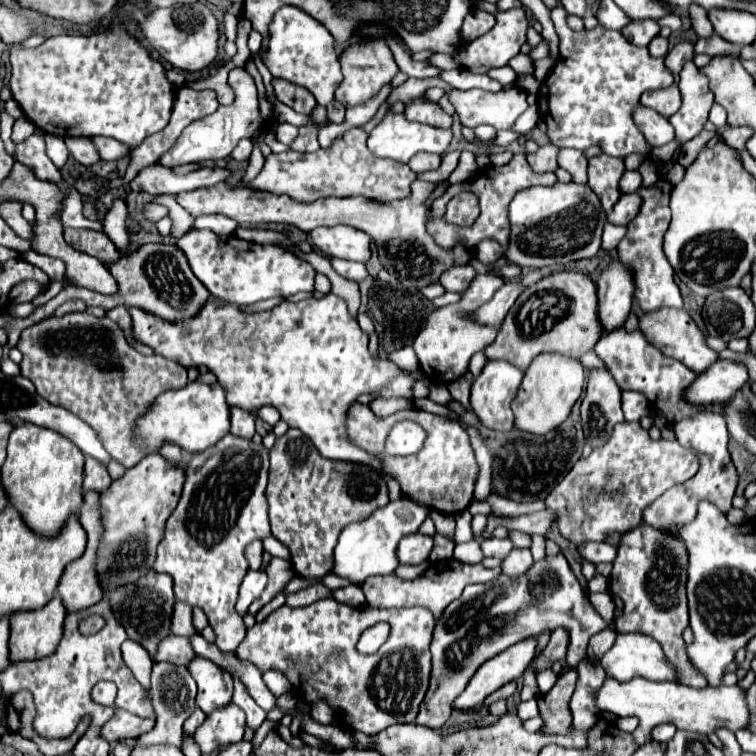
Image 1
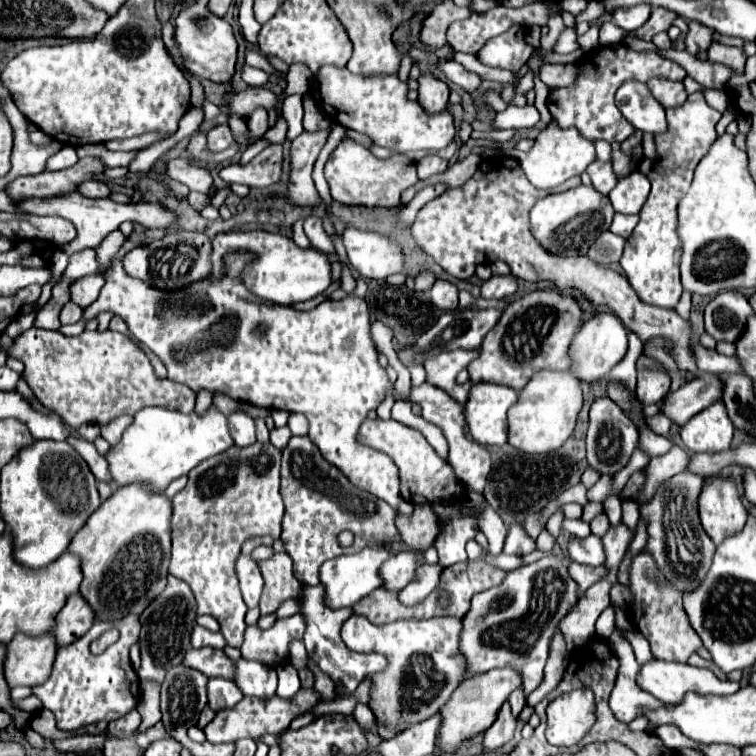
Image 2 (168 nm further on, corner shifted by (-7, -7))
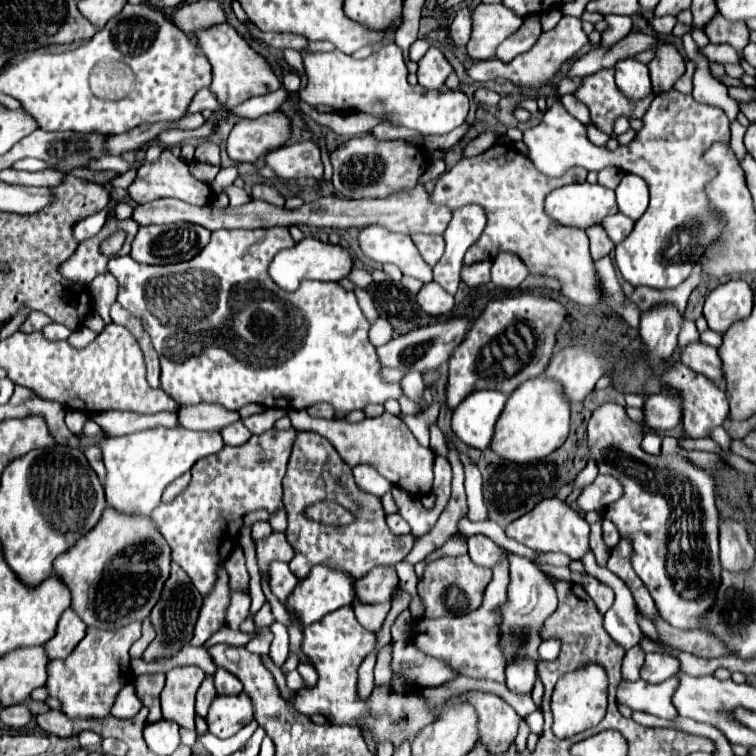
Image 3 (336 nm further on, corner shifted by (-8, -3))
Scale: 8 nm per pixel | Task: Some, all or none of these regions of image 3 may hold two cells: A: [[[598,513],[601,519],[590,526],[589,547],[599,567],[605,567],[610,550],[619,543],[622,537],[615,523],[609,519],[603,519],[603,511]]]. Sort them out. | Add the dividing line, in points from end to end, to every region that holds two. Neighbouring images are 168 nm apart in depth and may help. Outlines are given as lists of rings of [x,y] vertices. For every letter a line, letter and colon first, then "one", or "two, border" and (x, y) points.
A: two, border (602, 518), (600, 524), (601, 536), (603, 542), (610, 549)

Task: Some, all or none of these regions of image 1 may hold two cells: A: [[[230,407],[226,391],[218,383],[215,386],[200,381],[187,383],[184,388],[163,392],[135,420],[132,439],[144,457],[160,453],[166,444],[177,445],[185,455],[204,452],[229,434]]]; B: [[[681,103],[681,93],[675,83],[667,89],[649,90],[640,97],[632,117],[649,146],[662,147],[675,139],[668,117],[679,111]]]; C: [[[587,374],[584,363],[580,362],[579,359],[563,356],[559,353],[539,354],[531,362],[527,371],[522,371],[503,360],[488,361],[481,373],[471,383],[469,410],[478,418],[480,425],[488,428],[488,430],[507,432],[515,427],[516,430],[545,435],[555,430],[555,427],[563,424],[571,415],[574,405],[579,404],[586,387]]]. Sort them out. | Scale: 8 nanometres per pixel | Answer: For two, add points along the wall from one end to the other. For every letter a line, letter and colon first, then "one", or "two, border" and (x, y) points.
A: one
B: two, border (639, 103), (658, 111), (667, 118)
C: two, border (524, 371), (512, 401), (514, 426)

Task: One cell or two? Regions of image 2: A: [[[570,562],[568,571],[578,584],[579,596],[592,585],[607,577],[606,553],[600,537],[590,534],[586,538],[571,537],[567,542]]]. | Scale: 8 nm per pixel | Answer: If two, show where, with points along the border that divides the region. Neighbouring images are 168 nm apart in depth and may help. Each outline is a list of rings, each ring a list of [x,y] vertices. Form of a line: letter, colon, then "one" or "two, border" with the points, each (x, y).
A: two, border (570, 561), (591, 566), (604, 566)

